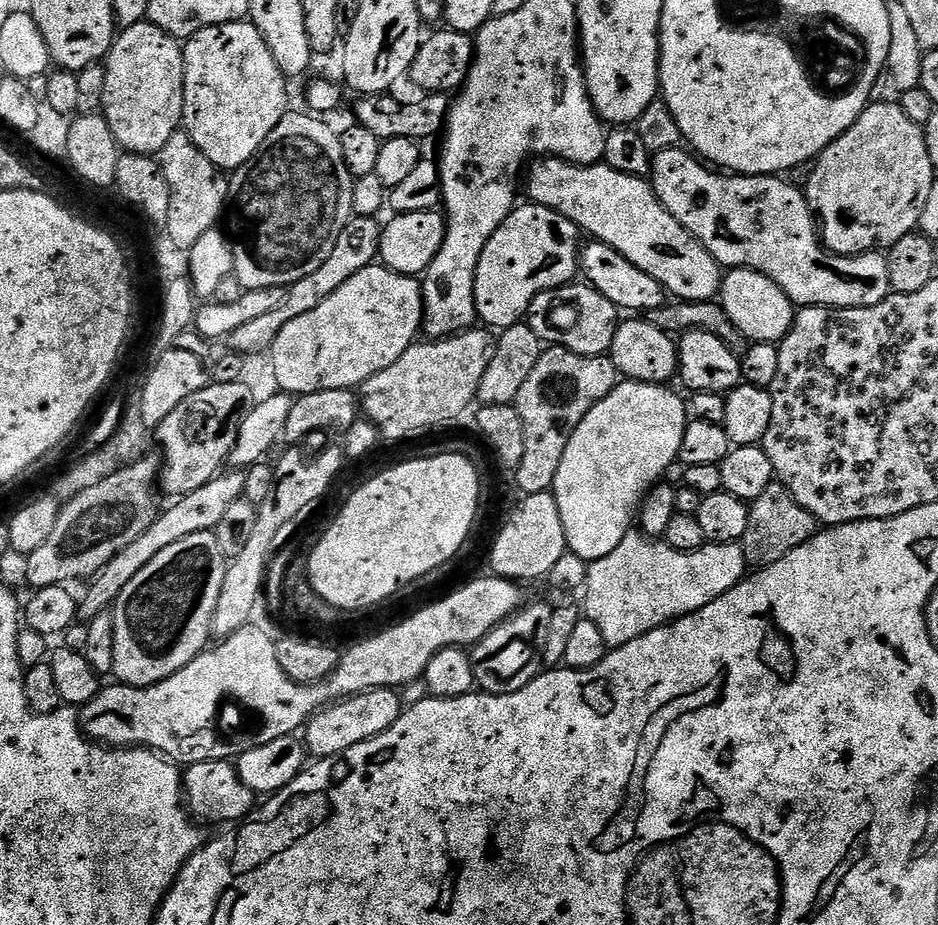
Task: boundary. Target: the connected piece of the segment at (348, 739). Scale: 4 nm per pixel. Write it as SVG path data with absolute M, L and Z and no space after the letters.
M371 688L368 692L360 692L337 700L317 711L306 725L306 748L313 757L337 756L350 746L358 746L358 742L366 742L394 726L406 705L401 693L394 688Z

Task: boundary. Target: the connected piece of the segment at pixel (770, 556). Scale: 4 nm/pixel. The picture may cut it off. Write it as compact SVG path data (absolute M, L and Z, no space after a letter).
M773 482L758 499L751 501L748 509L748 525L742 541L744 557L753 569L765 568L781 558L786 558L790 550L798 550L802 542L814 538L818 531L818 521L810 510L798 506L794 498L786 490L786 486Z

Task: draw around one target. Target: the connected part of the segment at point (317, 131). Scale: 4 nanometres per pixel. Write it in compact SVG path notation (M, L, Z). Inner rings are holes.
M289 111L282 122L270 130L266 142L262 142L254 155L242 167L235 169L228 180L226 232L232 245L232 271L236 281L246 290L287 289L294 282L314 274L314 270L318 270L318 266L330 258L330 250L334 250L334 242L338 242L342 226L346 226L346 222L354 215L354 177L350 170L346 170L337 129L323 124L320 121L323 119L315 115L307 115Z

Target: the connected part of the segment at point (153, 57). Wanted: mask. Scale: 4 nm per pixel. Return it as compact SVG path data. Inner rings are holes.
M141 22L123 29L123 31L117 35L116 39L112 41L112 49L109 50L106 59L103 61L103 66L104 73L106 74L106 86L104 90L102 115L106 118L106 122L114 134L116 143L120 145L125 153L155 157L166 146L166 142L170 142L170 138L175 132L181 131L182 128L184 118L184 50L181 41L175 40L174 37L170 34L166 34L162 30L158 30L158 26Z

